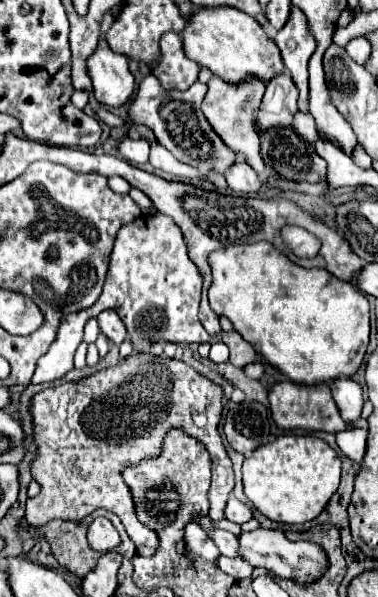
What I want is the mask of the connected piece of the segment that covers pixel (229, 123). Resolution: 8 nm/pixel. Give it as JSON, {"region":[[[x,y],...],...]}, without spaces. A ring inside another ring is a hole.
{"region":[[[213,77],[207,85],[209,85],[209,91],[207,91],[203,105],[201,105],[205,119],[209,121],[213,131],[223,139],[223,143],[227,147],[231,147],[235,153],[243,153],[245,157],[249,157],[249,165],[257,173],[263,173],[265,163],[259,155],[259,133],[257,133],[255,123],[253,123],[253,113],[257,111],[259,103],[261,103],[265,85],[257,79],[251,79],[251,81],[241,83],[241,85],[229,85],[217,77]]]}

